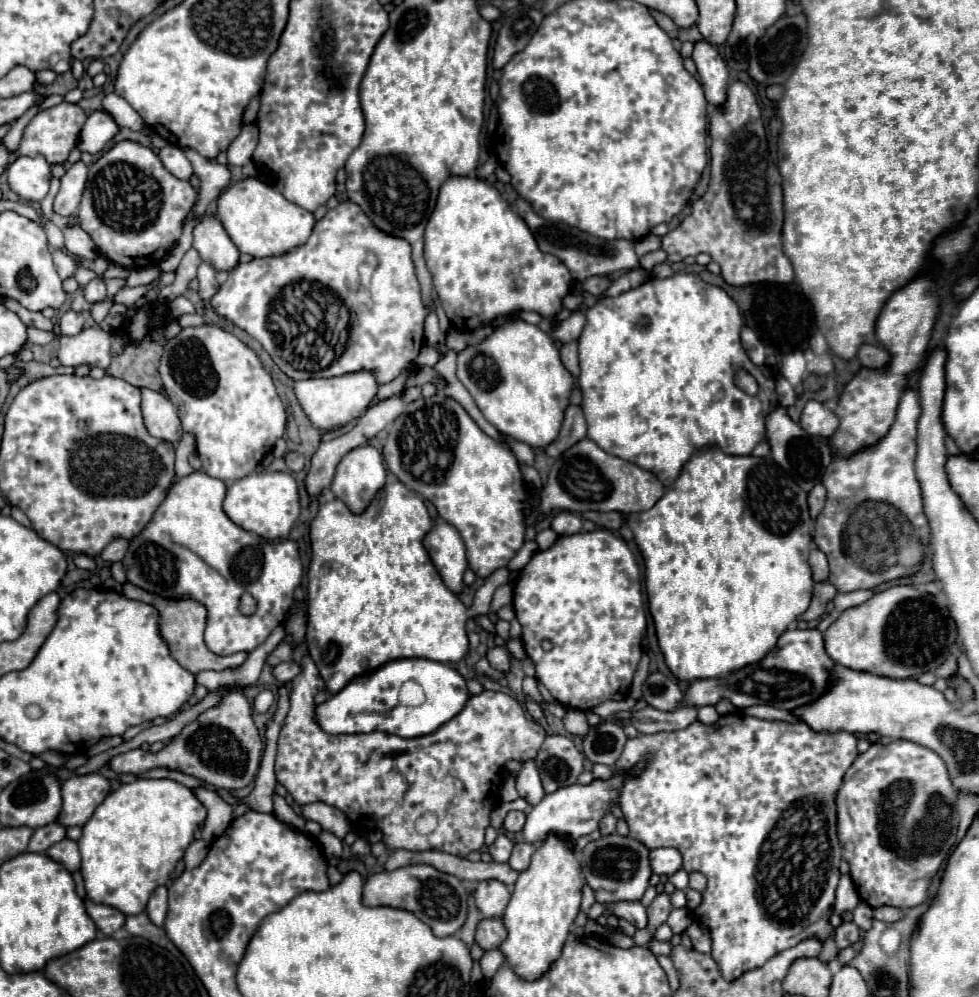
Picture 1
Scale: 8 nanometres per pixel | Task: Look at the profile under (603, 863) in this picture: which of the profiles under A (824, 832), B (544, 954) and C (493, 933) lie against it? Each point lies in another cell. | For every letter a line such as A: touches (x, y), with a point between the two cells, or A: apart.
A: touches (639, 841)
B: touches (581, 869)
C: apart

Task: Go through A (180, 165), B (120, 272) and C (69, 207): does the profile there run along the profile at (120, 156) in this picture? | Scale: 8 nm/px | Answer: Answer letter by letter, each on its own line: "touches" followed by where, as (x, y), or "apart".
A: touches (167, 169)
B: touches (121, 264)
C: touches (83, 190)

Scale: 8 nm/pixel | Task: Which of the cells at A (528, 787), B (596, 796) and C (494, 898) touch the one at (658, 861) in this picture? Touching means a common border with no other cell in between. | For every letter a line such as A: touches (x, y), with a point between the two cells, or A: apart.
A: apart
B: apart
C: apart

